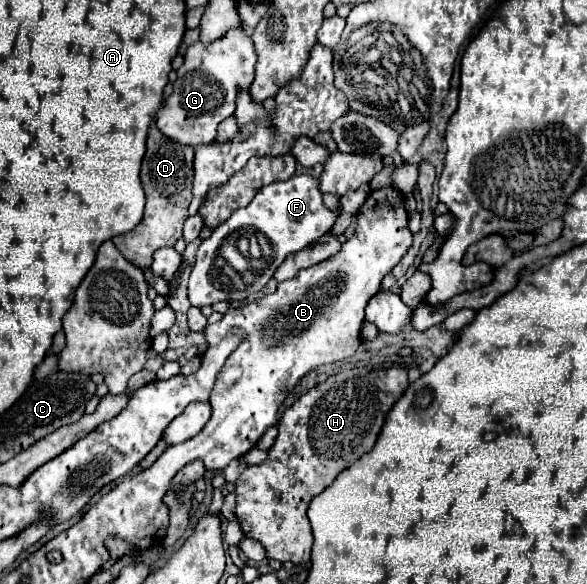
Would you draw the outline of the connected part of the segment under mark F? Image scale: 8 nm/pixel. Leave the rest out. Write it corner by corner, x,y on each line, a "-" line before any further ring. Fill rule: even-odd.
302,174
302,176
292,176
290,180
284,182
274,182
274,184
266,184
258,190
258,194
254,196
254,200
246,206
236,210
226,222
222,222
208,240
202,240
198,254
196,254
196,264
192,268
190,274
190,282
188,282
188,298
190,304
196,308
202,306
212,306
214,302
220,300
234,300
234,298
244,298
244,290
252,286
252,294
260,292
266,282
272,278
274,270
282,264
282,260
290,254
290,252
298,252
302,248
306,248
308,244
316,242
324,232
328,232
334,222
336,222
336,212
328,210
322,204
322,194
318,190
318,178
310,176
310,174
-
252,236
256,236
256,242
260,244
262,254
258,258
248,258
242,256
242,252
236,246
236,240
250,240

